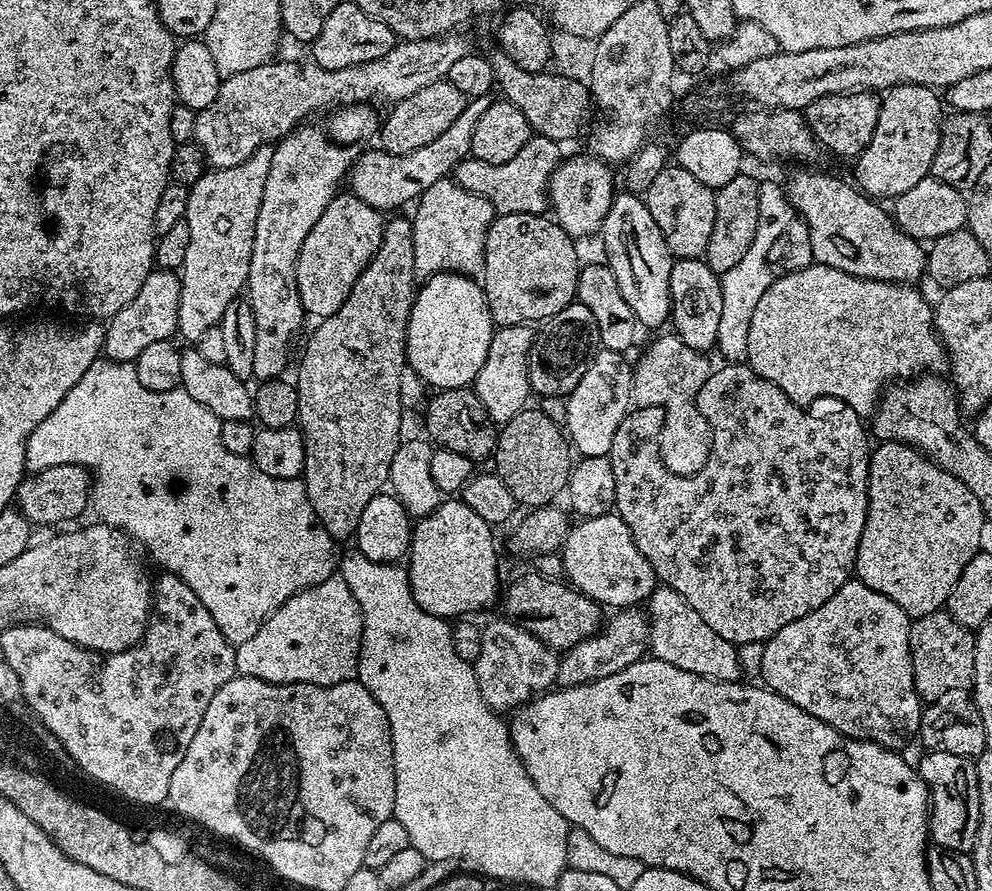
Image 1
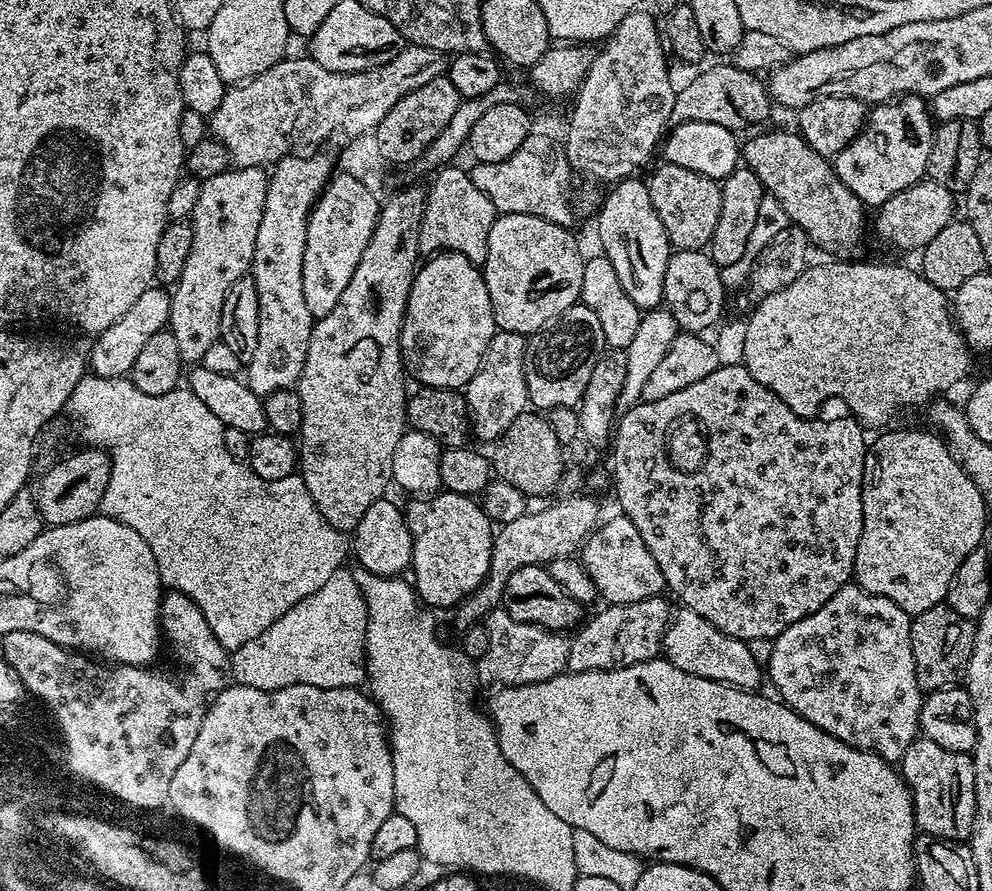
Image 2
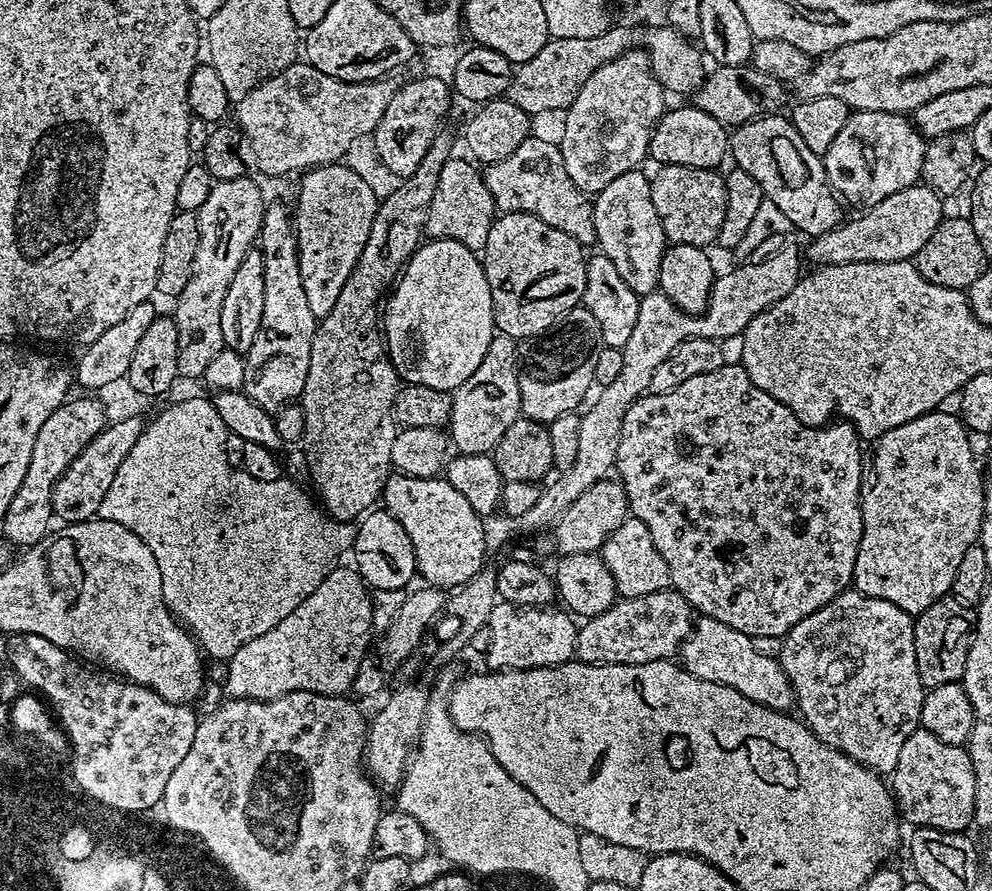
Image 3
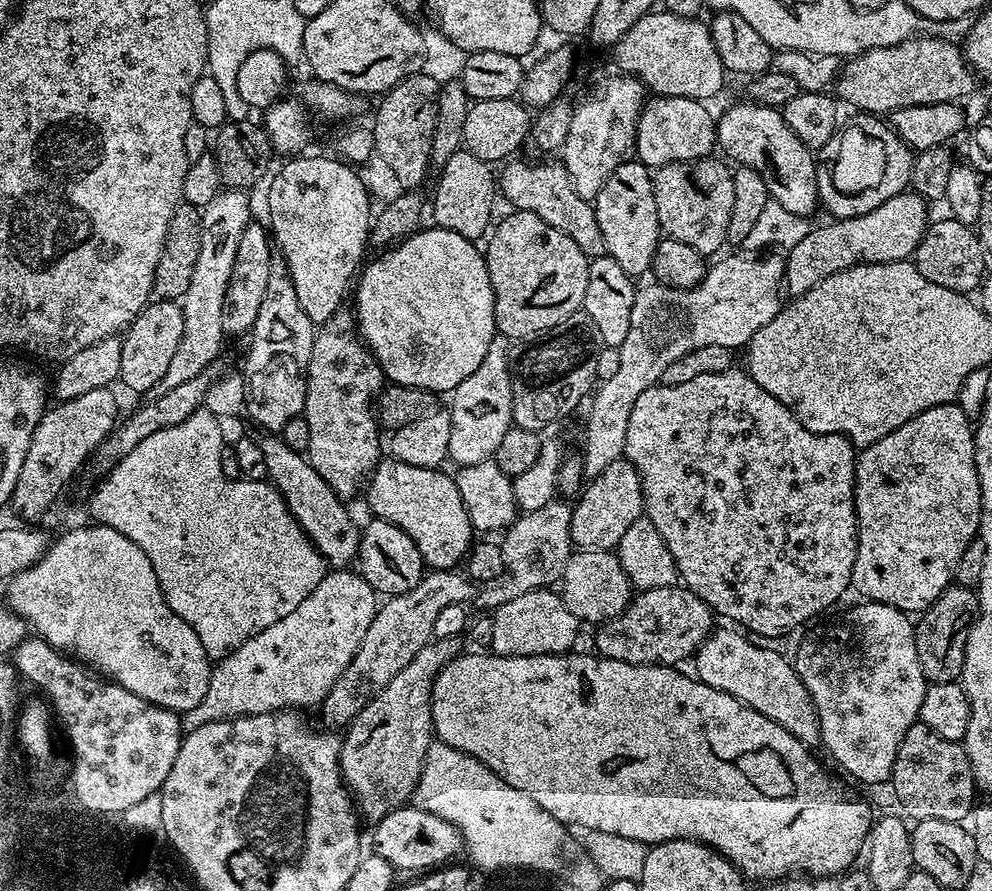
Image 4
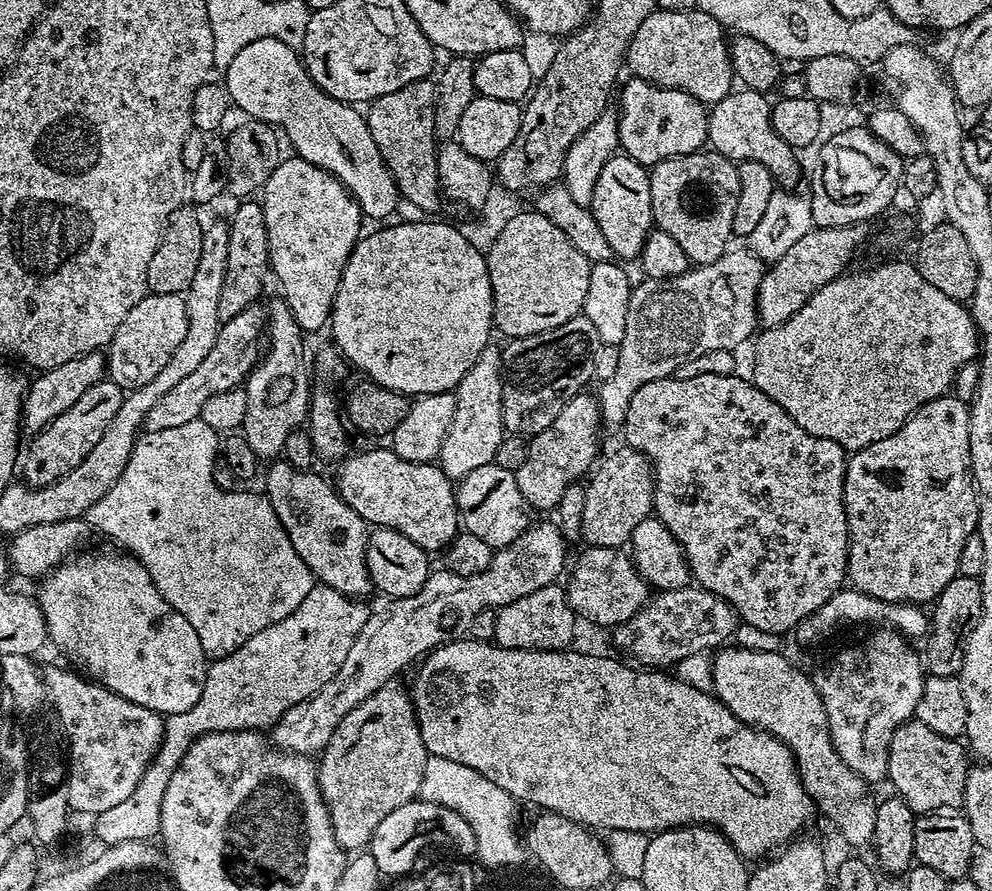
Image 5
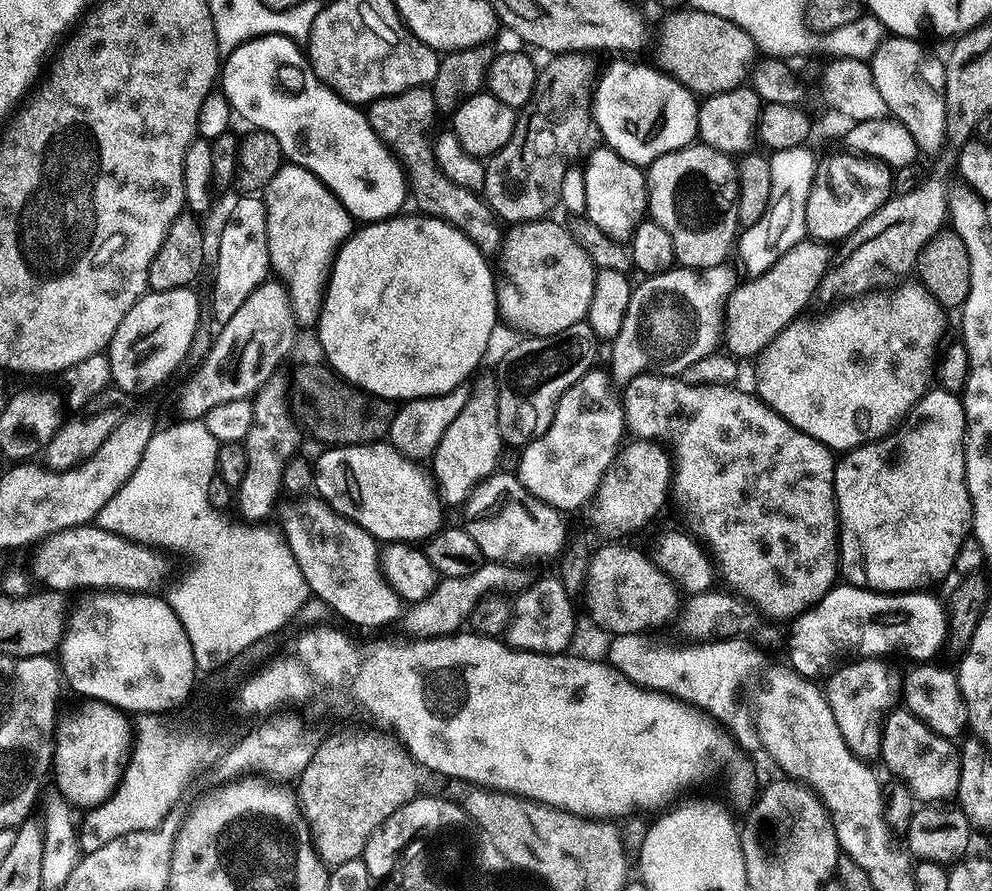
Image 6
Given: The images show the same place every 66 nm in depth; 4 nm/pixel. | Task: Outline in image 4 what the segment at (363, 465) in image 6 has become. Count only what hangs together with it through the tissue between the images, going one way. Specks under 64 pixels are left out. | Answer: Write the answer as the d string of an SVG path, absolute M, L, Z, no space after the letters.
M384 458L368 477L367 492L371 515L410 534L429 569L452 570L459 560L461 563L467 557L474 543L474 529L455 479L447 476L444 470L410 466L401 460Z

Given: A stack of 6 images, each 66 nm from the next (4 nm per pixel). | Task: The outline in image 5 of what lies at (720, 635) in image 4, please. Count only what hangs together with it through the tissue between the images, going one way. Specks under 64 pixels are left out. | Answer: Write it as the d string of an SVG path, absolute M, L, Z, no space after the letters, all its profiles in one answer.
M724 646L711 657L712 686L711 691L717 700L737 716L743 724L751 724L761 732L769 732L777 736L792 751L796 760L796 771L808 795L812 797L815 807L844 835L848 844L871 845L874 834L874 818L877 801L872 800L869 785L842 758L838 758L838 750L834 750L830 738L830 726L826 722L826 708L822 706L822 698L814 686L811 675L800 668L795 668L784 656L776 652L759 652L756 648L732 648Z

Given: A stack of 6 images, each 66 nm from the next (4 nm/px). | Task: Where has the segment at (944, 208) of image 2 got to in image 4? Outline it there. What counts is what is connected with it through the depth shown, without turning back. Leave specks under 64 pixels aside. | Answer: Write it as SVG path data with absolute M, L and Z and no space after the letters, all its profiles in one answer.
M905 190L894 198L886 198L882 206L874 206L870 214L858 214L845 220L832 218L821 228L809 227L805 237L786 252L783 287L787 295L795 298L806 294L806 290L818 286L822 278L830 278L830 274L838 274L838 270L855 264L885 264L915 257L918 242L922 242L930 223L927 207L923 196Z

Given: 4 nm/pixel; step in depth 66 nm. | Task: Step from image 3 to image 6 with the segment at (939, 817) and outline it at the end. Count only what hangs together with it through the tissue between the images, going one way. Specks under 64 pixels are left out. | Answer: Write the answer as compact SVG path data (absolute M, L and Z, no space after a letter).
M894 710L885 717L879 759L884 760L885 766L896 775L893 777L908 787L917 801L932 806L955 797L960 773L959 747L949 737L930 730L912 712Z

